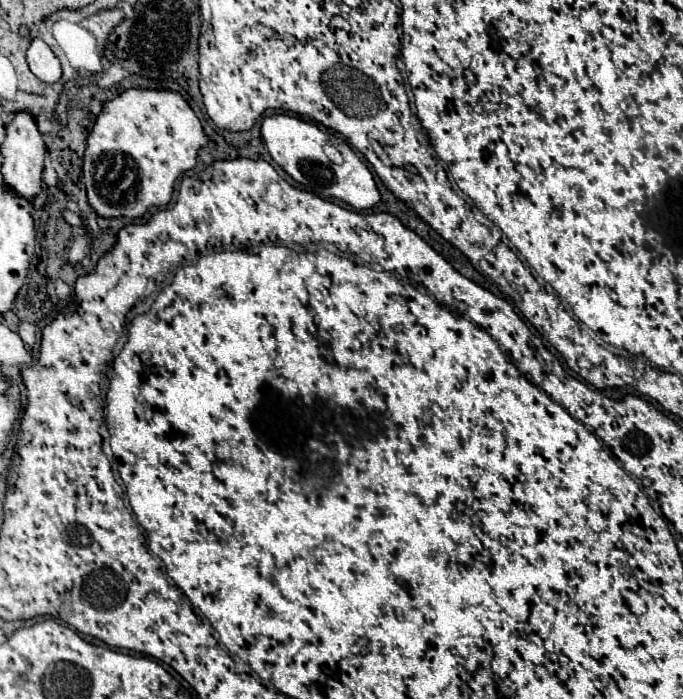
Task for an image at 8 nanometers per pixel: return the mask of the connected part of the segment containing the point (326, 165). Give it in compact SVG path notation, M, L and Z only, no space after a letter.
M274 114L262 120L260 134L272 160L304 190L314 192L320 198L338 198L354 210L368 210L378 204L380 194L374 176L366 168L366 164L352 152L348 144L334 144L344 158L342 164L336 166L324 152L324 146L330 142L330 134L326 130L320 130L316 124L290 114Z

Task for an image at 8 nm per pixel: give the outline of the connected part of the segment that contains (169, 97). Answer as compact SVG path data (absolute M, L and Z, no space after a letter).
M126 90L122 92L118 98L110 100L104 104L102 114L96 118L96 124L88 136L88 148L84 152L84 180L86 180L86 192L88 192L88 204L92 206L92 210L100 216L100 218L142 218L150 208L158 208L158 206L166 206L172 200L172 192L176 186L176 180L180 178L182 172L194 168L196 164L196 154L202 146L208 144L208 136L202 130L200 120L196 118L196 114L192 112L192 108L188 106L188 102L178 94L178 92L168 92L168 90Z

